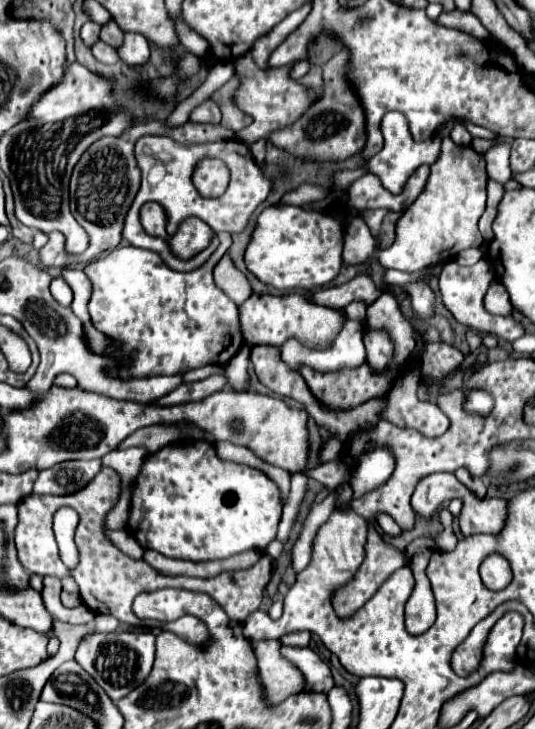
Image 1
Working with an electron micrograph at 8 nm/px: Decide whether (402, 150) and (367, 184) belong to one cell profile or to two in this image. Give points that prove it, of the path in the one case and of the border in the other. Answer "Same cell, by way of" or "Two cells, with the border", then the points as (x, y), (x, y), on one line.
Two cells, with the border (368, 174), (374, 174), (375, 176), (378, 176), (378, 179), (380, 180), (382, 187), (384, 187), (386, 191), (389, 191), (393, 194), (397, 194)

